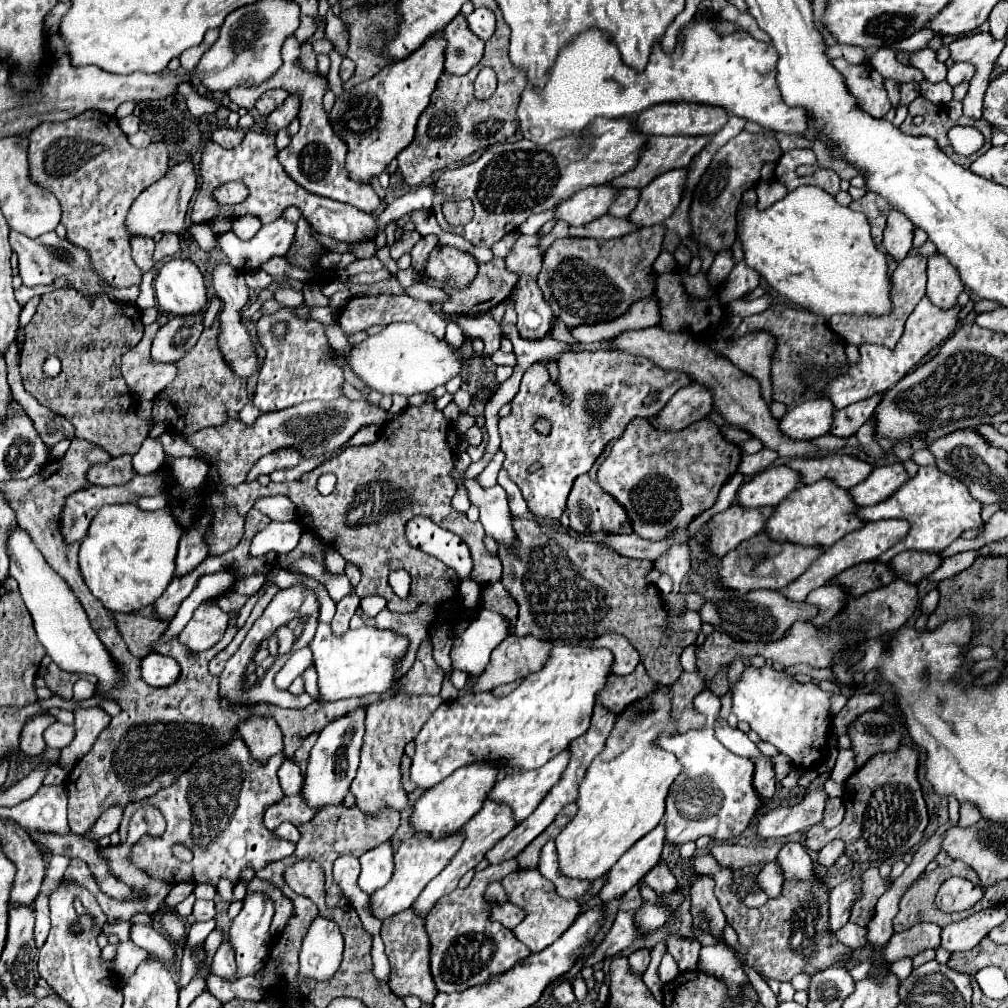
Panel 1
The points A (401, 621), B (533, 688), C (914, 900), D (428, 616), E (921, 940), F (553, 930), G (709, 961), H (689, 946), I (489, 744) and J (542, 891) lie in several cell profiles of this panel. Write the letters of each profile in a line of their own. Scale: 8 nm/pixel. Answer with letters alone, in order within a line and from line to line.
A D
B I
C
E
F J
G
H

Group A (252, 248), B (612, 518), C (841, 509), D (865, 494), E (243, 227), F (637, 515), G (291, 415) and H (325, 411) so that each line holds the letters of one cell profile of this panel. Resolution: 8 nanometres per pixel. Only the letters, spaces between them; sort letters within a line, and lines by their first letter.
A
B
C
D
E
F
G H

